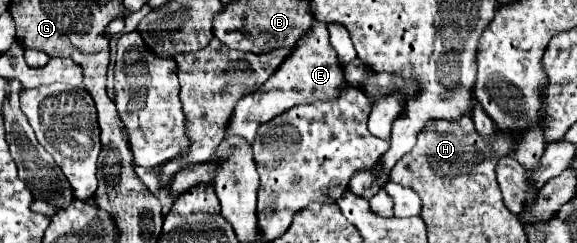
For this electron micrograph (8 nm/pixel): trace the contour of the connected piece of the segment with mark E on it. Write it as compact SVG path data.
M317 22L315 30L311 30L311 34L303 36L297 42L295 54L291 54L291 58L287 58L287 62L283 62L283 66L255 94L239 100L239 104L233 112L233 118L227 126L227 136L239 134L247 142L253 142L257 128L261 124L269 122L271 118L275 118L277 114L283 114L285 110L299 106L299 104L335 100L343 94L343 90L347 86L349 84L345 82L343 66L333 50L333 46L329 44L327 26L323 26L323 22Z

